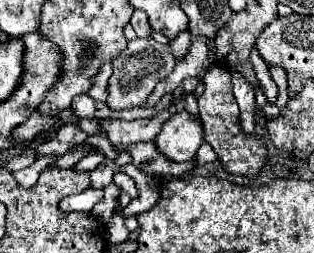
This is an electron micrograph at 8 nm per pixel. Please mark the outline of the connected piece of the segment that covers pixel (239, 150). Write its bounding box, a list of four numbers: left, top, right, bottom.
[199,66,267,176]

